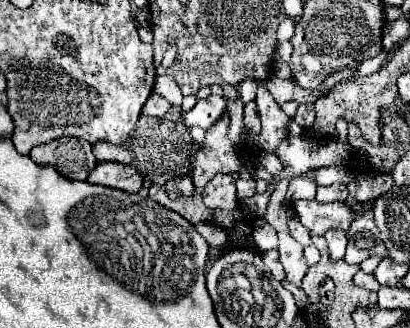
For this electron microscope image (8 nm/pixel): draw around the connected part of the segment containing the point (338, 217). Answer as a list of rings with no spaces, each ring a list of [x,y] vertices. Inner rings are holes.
[[[299,200],[295,204],[297,216],[301,224],[315,236],[323,236],[331,228],[343,228],[349,230],[355,212],[345,202],[331,202],[321,204],[317,200]]]

